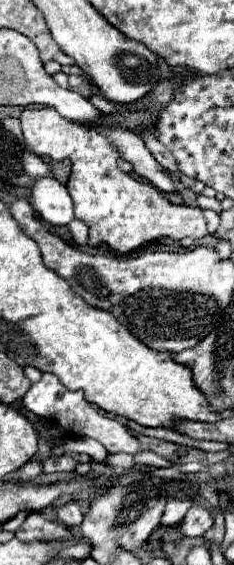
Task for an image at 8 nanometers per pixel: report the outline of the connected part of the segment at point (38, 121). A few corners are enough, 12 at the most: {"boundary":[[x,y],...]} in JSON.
{"boundary":[[23,110],[25,146],[71,160],[67,190],[89,246],[127,254],[161,236],[207,236],[171,204],[117,168],[99,132]]}

